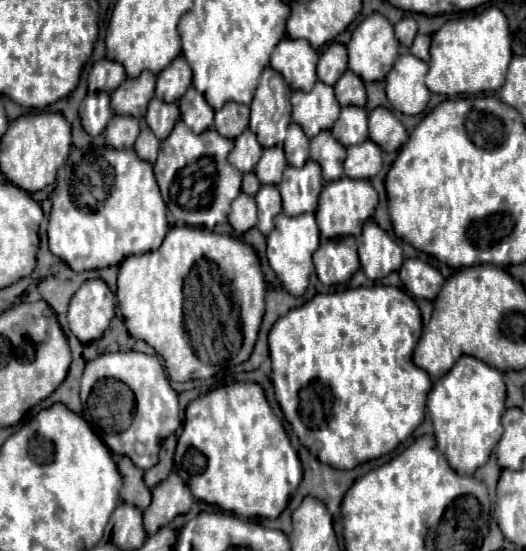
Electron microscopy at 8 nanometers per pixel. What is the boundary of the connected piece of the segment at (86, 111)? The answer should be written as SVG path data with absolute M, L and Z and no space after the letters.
M109 92L89 94L79 104L79 116L81 116L81 124L89 136L103 134L109 118L113 118L113 110L109 104Z

